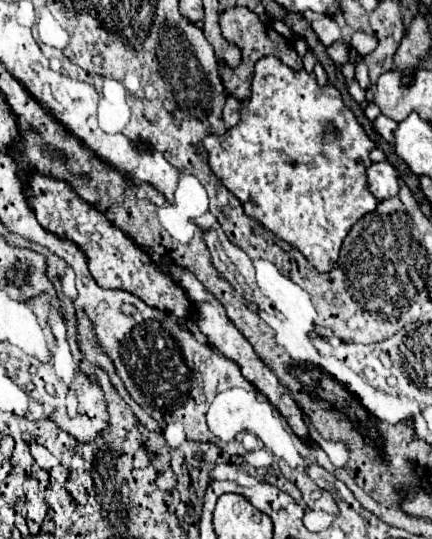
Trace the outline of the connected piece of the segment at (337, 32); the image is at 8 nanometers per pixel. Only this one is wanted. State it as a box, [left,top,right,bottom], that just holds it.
[312,17,342,45]

